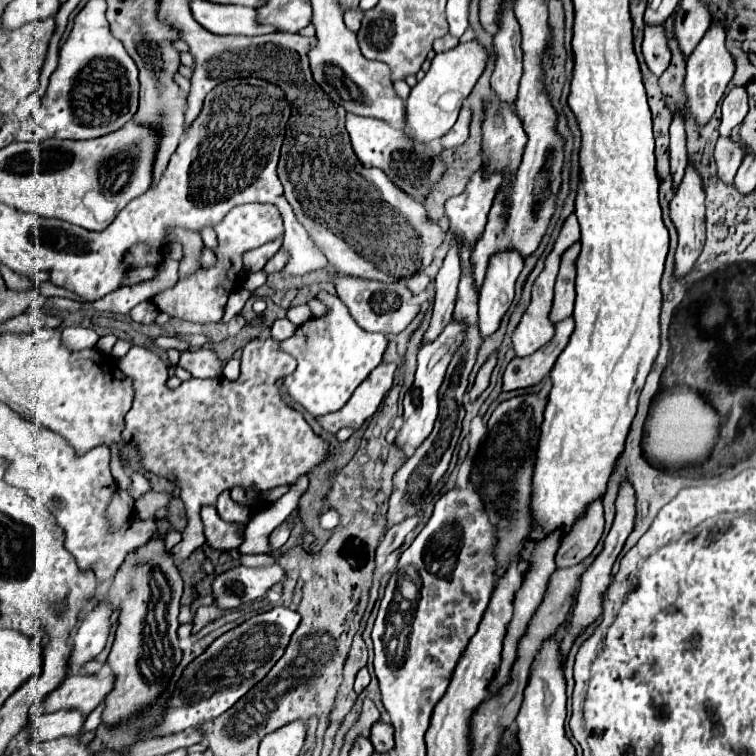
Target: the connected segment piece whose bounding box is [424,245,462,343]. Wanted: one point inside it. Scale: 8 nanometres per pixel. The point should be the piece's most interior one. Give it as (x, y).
(447, 279)

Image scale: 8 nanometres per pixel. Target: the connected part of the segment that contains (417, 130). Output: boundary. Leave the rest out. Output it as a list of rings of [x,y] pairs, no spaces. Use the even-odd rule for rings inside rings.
[[[478,41],[458,43],[454,49],[436,53],[432,67],[422,81],[416,83],[406,101],[406,131],[412,133],[414,141],[440,139],[456,123],[462,101],[470,95],[478,77],[484,73],[488,51]]]

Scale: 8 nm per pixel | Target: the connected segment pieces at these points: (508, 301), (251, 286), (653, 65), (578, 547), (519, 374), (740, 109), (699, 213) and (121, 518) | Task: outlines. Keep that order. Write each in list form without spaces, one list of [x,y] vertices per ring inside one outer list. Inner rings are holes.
[[[510,251],[510,255],[498,255],[498,259],[490,259],[490,271],[486,273],[486,283],[482,285],[480,299],[478,299],[478,329],[480,329],[482,339],[490,337],[500,327],[502,317],[510,309],[514,301],[514,285],[522,271],[522,265],[524,265],[522,259],[518,259],[514,251]]]
[[[254,271],[254,273],[248,273],[248,277],[246,277],[246,281],[244,281],[244,289],[254,291],[254,289],[262,287],[262,285],[266,283],[266,279],[268,279],[268,275],[266,275],[264,271]]]
[[[646,25],[644,29],[644,43],[642,43],[642,53],[648,69],[654,75],[662,75],[668,65],[670,65],[670,47],[668,47],[668,37],[664,31],[664,25]]]
[[[598,499],[598,503],[594,503],[594,507],[586,511],[586,515],[582,515],[582,523],[578,523],[574,531],[570,531],[570,537],[562,539],[554,557],[556,567],[558,569],[572,567],[584,561],[594,551],[596,543],[602,537],[602,531],[604,531],[604,515],[602,515],[602,499]]]
[[[572,317],[564,319],[556,323],[556,335],[546,347],[540,347],[534,355],[530,355],[530,359],[522,359],[522,357],[512,359],[510,365],[506,367],[502,389],[514,391],[522,387],[532,387],[532,385],[538,385],[544,377],[548,377],[558,355],[568,345],[572,331],[574,331],[574,319]]]
[[[734,87],[730,93],[722,99],[722,123],[720,123],[720,135],[730,137],[732,127],[742,123],[742,119],[748,113],[748,93],[744,87]]]
[[[688,163],[686,167],[686,175],[682,179],[682,183],[678,185],[678,191],[674,195],[674,199],[670,201],[670,217],[672,223],[676,225],[678,231],[678,251],[676,251],[676,275],[684,277],[692,267],[694,261],[698,259],[700,251],[702,251],[702,243],[704,243],[704,185],[702,185],[702,177],[698,175],[696,167],[692,163]]]
[[[118,491],[118,493],[114,495],[114,499],[112,499],[110,507],[108,507],[110,525],[112,525],[114,529],[118,529],[118,527],[120,527],[120,523],[124,523],[124,521],[130,517],[132,507],[134,507],[132,497],[130,497],[126,491]]]

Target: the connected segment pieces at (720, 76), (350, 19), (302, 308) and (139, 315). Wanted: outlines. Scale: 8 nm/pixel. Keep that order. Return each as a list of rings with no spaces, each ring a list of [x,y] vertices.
[[[714,19],[710,23],[706,35],[702,37],[702,41],[694,47],[692,55],[688,57],[686,81],[684,81],[690,113],[696,117],[696,121],[700,125],[708,123],[708,119],[714,115],[714,109],[716,109],[718,101],[722,99],[724,89],[730,83],[732,75],[734,75],[734,59],[732,59],[730,51],[726,49],[726,27],[722,21]]]
[[[348,9],[348,11],[344,11],[344,23],[346,23],[346,27],[350,29],[350,31],[354,31],[354,33],[358,33],[358,29],[360,29],[360,21],[362,21],[362,15],[364,15],[364,11],[362,9]]]
[[[302,303],[302,305],[294,305],[294,307],[290,307],[288,313],[286,313],[286,317],[288,317],[292,323],[300,325],[300,323],[304,323],[304,319],[310,319],[310,317],[312,317],[312,311],[308,309],[306,303]]]
[[[144,301],[140,305],[136,305],[132,311],[130,311],[132,319],[138,321],[138,323],[154,323],[156,315],[158,315],[158,309],[150,303],[150,301]]]

